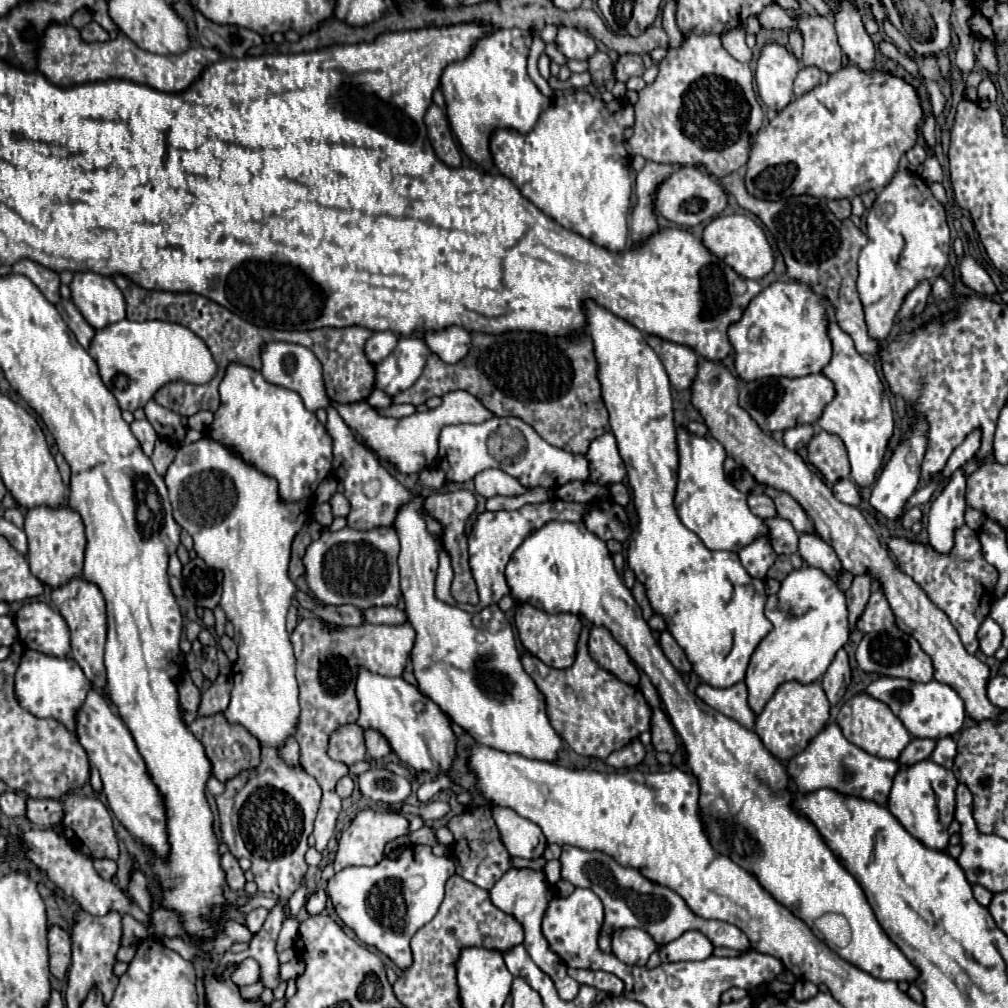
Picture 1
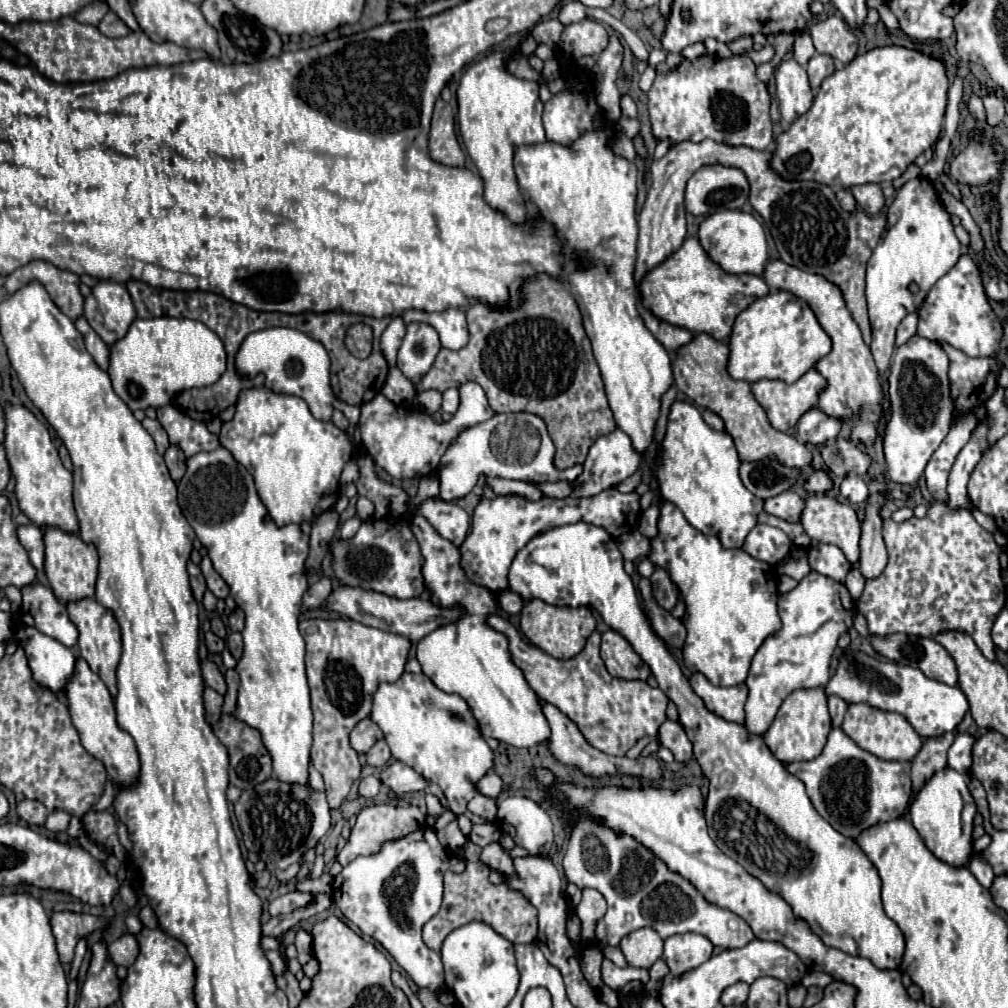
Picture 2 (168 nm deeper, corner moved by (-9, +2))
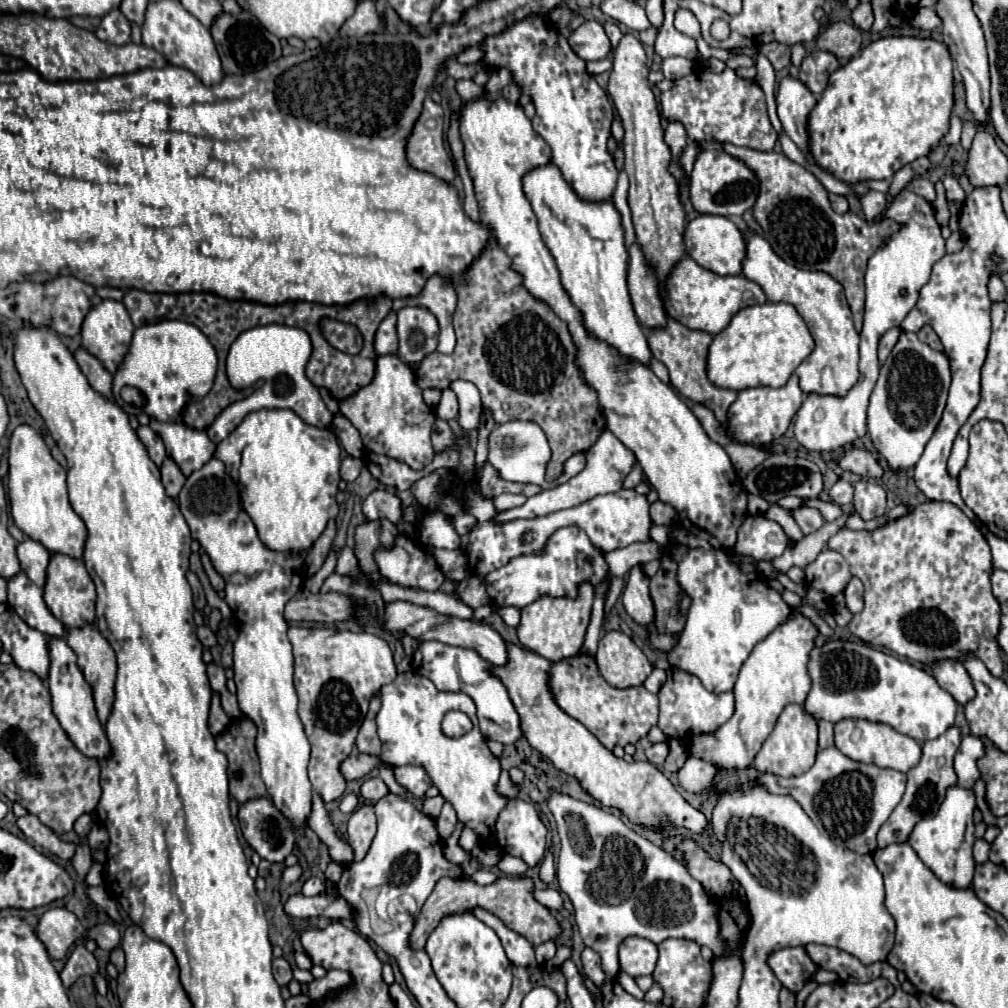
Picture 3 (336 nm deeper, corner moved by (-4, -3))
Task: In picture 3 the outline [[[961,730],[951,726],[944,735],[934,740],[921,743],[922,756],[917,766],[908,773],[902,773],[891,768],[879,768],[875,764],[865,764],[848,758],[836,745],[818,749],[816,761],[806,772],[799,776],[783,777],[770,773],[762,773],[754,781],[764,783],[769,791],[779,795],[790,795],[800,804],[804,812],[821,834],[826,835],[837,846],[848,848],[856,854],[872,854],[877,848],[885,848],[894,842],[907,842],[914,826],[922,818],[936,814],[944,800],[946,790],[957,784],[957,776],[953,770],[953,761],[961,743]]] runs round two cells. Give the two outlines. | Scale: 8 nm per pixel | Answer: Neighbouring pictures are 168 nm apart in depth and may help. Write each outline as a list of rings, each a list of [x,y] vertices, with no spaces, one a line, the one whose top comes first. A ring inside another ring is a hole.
[[[955,725],[951,726],[944,735],[934,740],[921,743],[922,756],[917,766],[907,773],[907,784],[905,785],[902,801],[892,811],[887,822],[883,824],[877,834],[877,848],[885,848],[894,842],[907,842],[914,826],[922,818],[932,817],[936,814],[944,800],[946,790],[957,784],[957,776],[953,770],[953,761],[958,747],[961,743],[961,730]]]
[[[832,745],[818,749],[814,765],[799,776],[762,773],[754,781],[761,781],[773,793],[795,798],[820,833],[837,846],[848,848],[856,854],[871,855],[877,849],[880,828],[902,801],[907,773],[852,760],[840,752],[836,745]]]

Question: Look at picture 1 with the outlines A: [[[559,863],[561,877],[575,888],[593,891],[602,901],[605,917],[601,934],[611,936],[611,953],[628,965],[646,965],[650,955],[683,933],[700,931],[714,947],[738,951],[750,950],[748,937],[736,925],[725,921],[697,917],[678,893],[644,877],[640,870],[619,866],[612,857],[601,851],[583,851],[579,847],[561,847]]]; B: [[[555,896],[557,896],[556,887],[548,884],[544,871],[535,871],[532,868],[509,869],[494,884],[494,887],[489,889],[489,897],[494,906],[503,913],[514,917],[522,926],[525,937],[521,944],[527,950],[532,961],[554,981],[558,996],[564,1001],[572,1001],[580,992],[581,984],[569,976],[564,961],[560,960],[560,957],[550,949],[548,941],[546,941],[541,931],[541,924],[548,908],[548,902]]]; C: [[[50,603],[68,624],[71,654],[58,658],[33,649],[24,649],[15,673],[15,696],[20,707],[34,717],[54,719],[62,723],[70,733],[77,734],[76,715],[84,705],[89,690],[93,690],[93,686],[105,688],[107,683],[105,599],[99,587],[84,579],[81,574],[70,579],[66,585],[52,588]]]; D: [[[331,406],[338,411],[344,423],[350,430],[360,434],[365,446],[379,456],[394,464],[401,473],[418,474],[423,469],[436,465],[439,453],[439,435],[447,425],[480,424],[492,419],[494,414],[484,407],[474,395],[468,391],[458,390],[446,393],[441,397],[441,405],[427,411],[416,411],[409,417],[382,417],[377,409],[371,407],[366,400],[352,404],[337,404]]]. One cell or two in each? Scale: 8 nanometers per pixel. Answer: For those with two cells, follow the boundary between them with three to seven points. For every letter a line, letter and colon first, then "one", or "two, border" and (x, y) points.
A: two, border (611, 936), (618, 928), (642, 928), (660, 946)
B: one
C: two, border (70, 655), (81, 668), (83, 675), (93, 685)
D: one

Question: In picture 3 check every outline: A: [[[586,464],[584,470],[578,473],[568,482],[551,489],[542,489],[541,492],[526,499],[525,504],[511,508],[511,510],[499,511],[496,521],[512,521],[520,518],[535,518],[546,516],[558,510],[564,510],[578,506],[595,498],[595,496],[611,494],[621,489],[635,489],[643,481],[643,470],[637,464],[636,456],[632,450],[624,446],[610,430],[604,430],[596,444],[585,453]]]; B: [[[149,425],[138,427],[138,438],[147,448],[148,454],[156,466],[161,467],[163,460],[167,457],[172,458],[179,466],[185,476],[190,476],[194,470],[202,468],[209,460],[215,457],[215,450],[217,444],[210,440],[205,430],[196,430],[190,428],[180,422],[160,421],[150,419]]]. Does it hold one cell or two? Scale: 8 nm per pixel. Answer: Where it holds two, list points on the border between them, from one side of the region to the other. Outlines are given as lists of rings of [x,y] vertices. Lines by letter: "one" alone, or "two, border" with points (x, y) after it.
A: two, border (636, 462), (623, 479), (623, 488)
B: two, border (149, 424), (162, 440), (167, 456)

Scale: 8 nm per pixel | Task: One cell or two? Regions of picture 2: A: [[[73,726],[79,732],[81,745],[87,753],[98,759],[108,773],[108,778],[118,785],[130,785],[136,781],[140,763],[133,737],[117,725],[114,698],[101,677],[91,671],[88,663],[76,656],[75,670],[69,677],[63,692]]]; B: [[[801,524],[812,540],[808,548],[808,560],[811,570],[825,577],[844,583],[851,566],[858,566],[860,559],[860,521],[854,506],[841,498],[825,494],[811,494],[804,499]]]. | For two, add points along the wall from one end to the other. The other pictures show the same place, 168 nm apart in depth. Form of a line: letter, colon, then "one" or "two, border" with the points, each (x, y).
A: one
B: two, border (812, 544), (814, 542), (834, 544), (852, 565)

